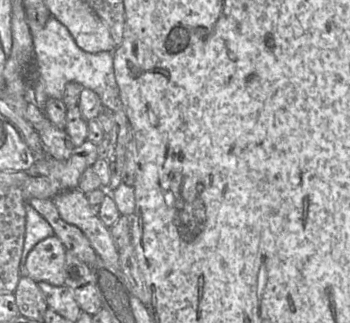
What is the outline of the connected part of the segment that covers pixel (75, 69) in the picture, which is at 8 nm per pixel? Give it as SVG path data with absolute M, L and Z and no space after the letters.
M54 17L45 26L32 32L33 56L38 78L29 87L29 102L43 109L50 98L61 99L69 82L93 90L105 107L114 113L123 108L113 67L113 51L88 53L78 47L68 29Z

